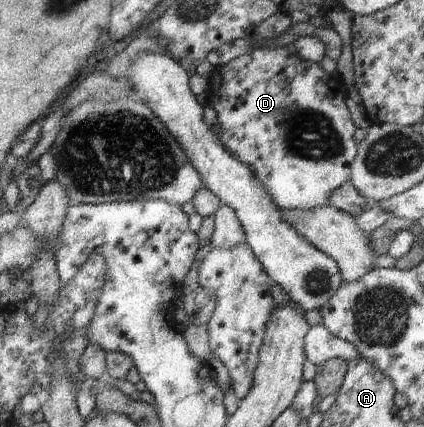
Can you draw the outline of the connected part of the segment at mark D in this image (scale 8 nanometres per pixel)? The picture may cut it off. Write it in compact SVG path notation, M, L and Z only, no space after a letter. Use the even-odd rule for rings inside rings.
M294 45L251 48L245 55L215 67L207 90L208 104L217 113L222 129L222 142L254 170L280 209L301 211L330 206L334 192L351 180L358 145L354 140L356 126L344 102L347 88L339 76L329 73L321 63L306 60Z

